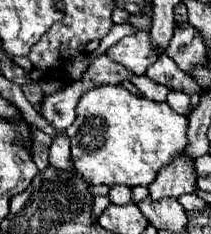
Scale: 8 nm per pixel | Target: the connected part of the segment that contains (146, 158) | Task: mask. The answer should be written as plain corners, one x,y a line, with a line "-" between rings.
105,85
93,91
87,91
77,105
77,119
71,127
67,127
67,135
71,139
71,161
81,179
87,185
149,185
157,173
173,163
175,157
185,153
187,147
187,117
179,115
169,107
169,103
155,103
151,99
137,97
129,93
121,85

